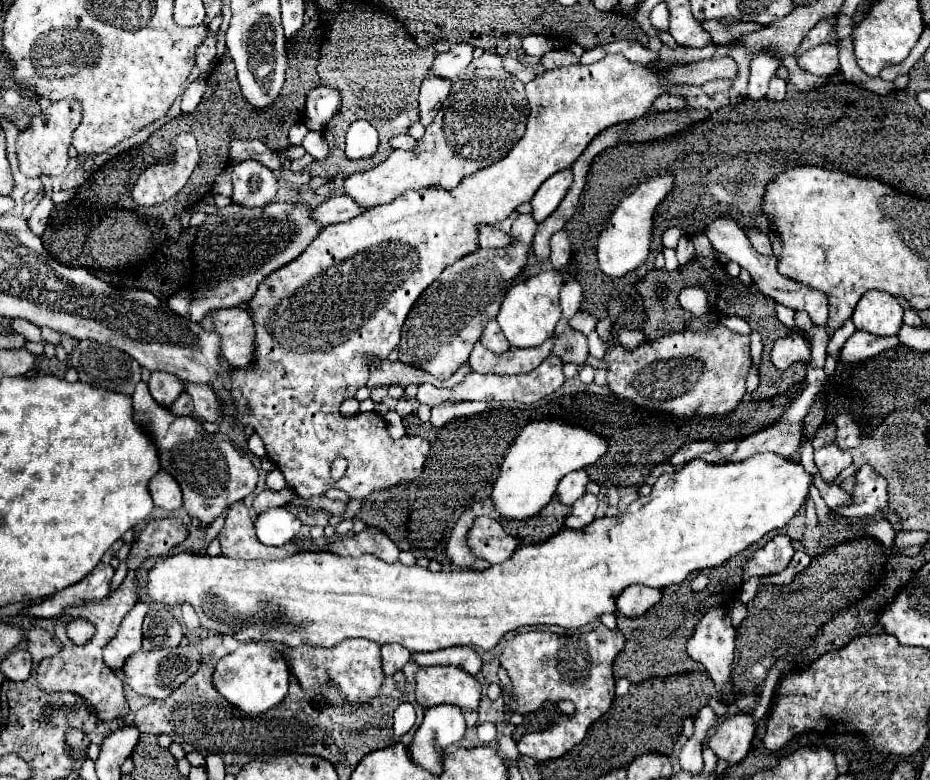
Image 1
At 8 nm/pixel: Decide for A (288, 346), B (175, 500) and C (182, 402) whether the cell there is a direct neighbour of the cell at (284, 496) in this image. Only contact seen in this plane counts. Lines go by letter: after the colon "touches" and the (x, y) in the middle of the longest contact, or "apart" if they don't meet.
A: touches (292, 489)
B: apart
C: apart

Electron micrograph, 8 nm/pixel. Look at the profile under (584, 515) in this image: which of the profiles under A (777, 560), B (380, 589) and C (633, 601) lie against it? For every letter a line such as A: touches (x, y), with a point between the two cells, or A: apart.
A: apart
B: touches (581, 527)
C: apart

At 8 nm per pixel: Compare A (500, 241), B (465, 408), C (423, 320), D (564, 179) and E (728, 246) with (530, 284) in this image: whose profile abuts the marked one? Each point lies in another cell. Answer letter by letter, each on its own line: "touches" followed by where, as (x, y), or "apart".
A: apart
B: apart
C: touches (503, 299)
D: apart
E: apart

